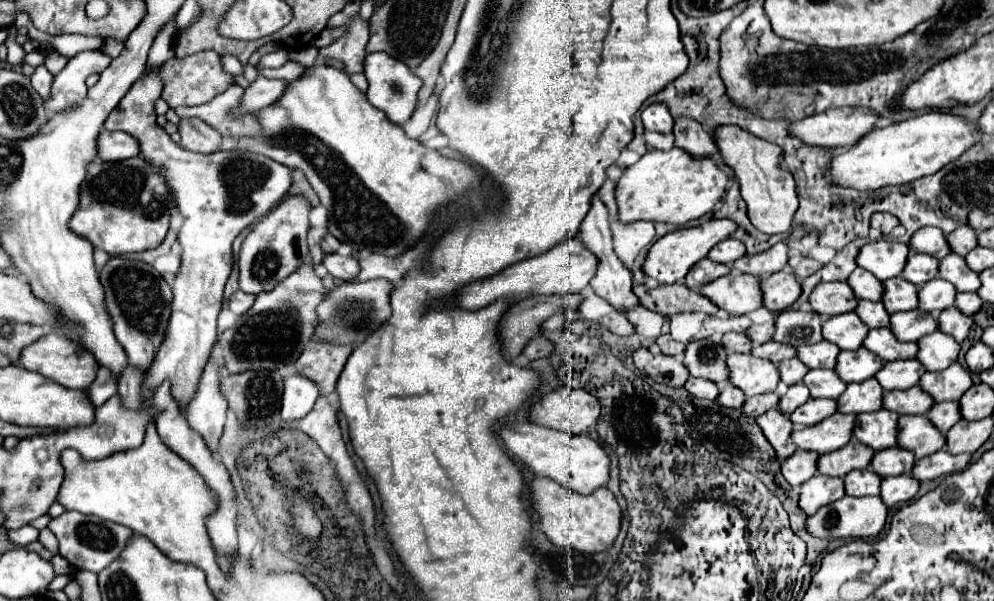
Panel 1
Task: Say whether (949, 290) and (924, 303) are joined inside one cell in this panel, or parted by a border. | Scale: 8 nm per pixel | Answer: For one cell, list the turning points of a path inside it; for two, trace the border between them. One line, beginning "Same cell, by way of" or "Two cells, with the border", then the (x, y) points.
Same cell, by way of (932, 290)

